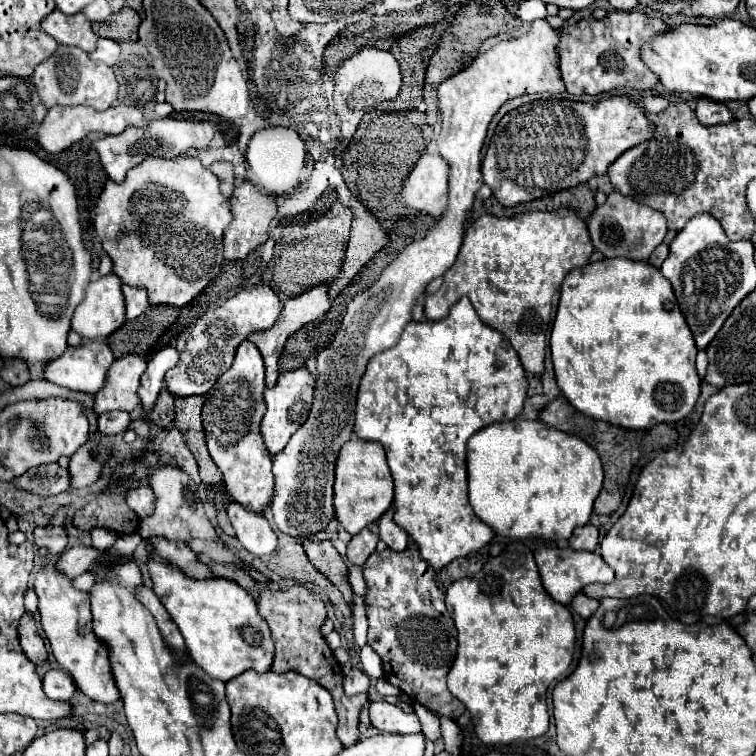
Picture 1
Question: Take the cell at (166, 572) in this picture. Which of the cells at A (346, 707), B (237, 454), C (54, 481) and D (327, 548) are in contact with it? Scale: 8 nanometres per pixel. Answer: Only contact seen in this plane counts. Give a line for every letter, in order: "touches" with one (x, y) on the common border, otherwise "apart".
A: touches (270, 632)
B: apart
C: apart
D: apart

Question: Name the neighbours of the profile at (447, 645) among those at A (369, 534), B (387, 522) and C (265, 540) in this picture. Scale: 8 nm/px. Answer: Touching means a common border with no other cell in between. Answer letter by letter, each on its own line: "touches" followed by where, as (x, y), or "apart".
A: touches (368, 556)
B: touches (400, 550)
C: apart

